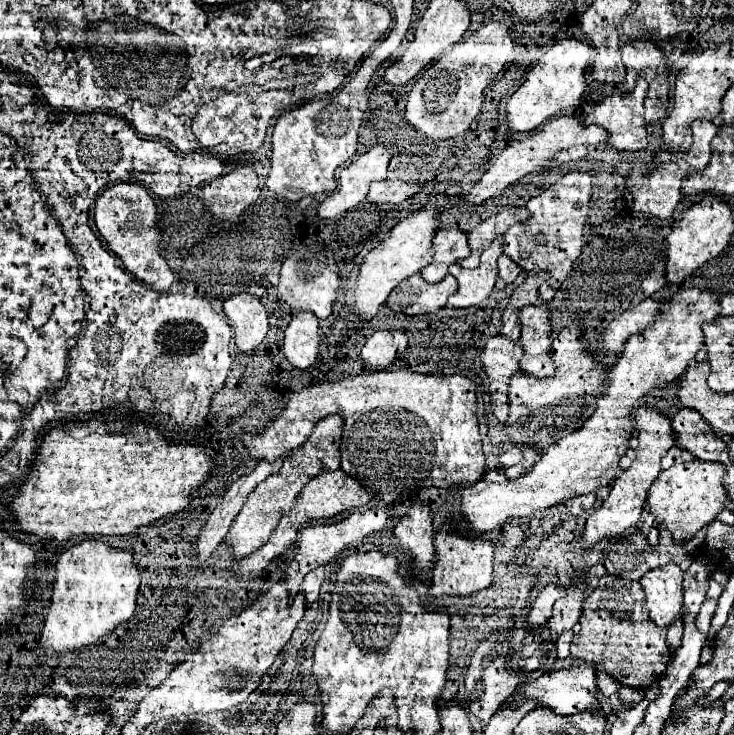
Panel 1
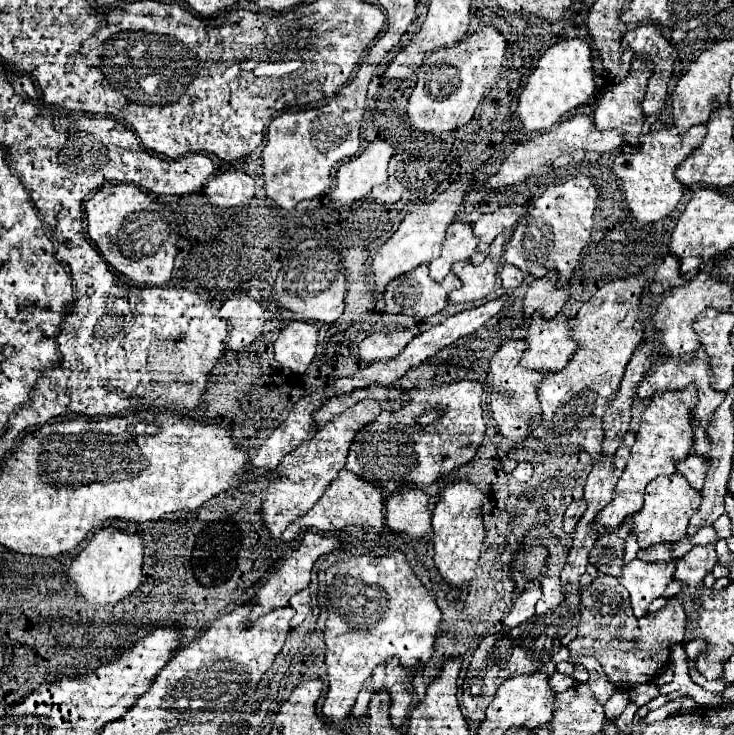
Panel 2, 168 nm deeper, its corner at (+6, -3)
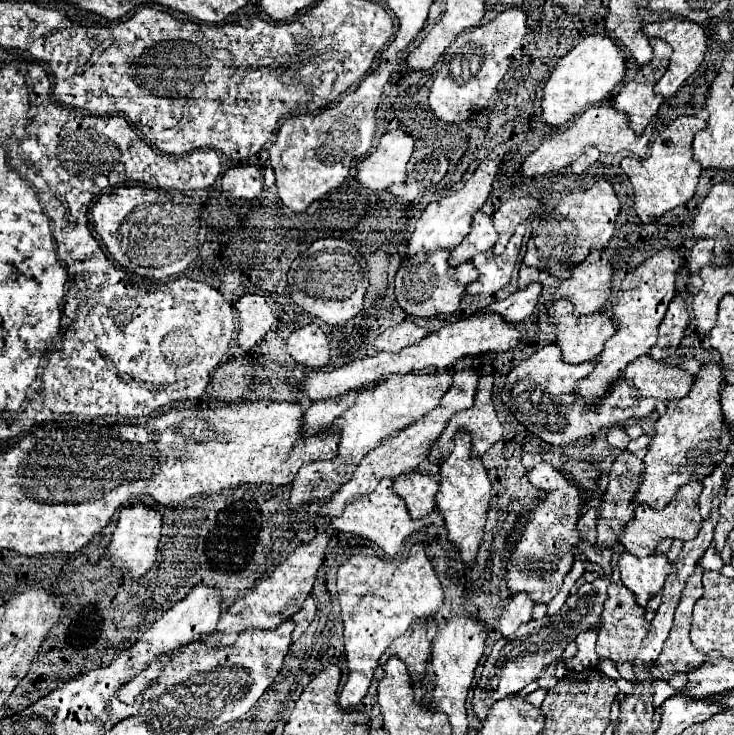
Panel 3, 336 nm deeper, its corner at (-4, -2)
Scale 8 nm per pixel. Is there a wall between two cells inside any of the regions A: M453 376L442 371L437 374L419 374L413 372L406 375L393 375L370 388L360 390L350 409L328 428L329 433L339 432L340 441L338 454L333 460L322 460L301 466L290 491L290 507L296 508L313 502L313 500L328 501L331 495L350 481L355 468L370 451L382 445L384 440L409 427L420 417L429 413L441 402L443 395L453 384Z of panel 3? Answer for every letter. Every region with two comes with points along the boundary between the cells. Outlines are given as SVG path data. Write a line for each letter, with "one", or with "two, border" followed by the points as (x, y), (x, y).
A: one

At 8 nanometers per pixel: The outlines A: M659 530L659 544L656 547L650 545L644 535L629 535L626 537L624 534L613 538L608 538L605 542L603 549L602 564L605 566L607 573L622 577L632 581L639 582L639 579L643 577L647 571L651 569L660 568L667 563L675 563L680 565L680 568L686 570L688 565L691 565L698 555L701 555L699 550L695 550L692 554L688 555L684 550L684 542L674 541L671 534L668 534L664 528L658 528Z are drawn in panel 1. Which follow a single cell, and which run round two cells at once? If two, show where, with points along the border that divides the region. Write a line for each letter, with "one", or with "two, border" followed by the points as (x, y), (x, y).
A: one

